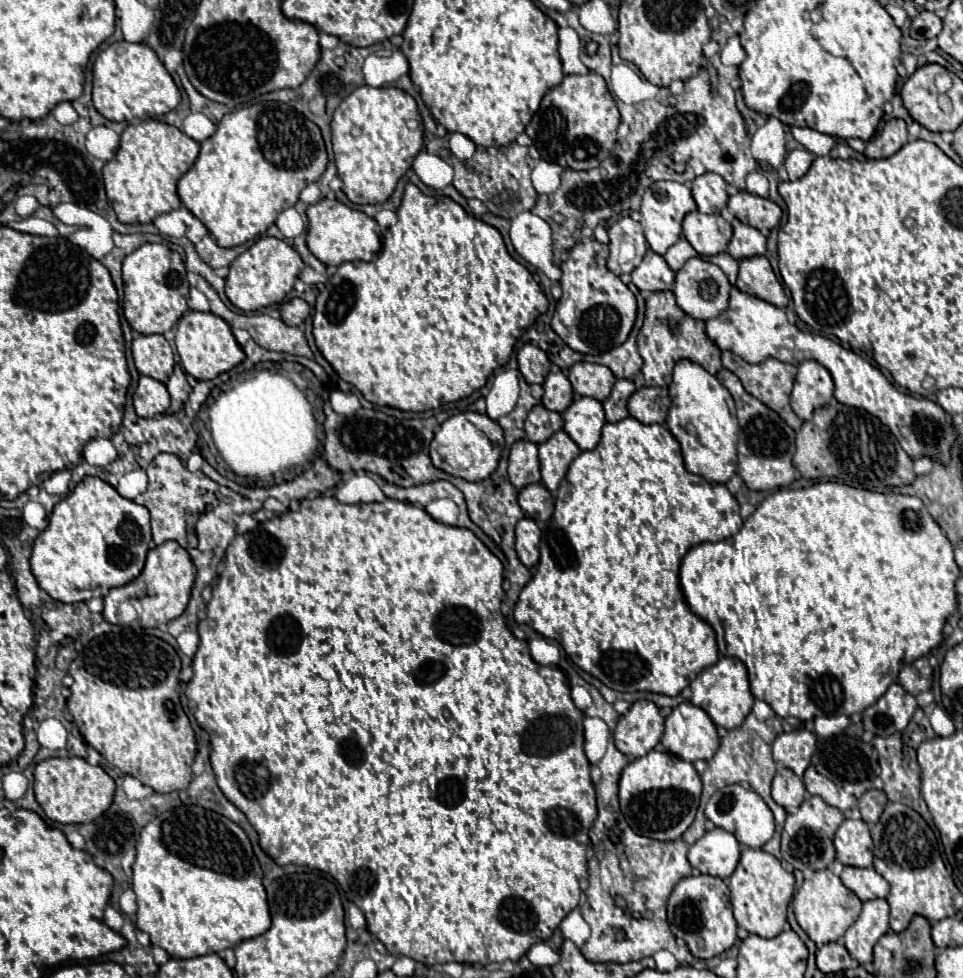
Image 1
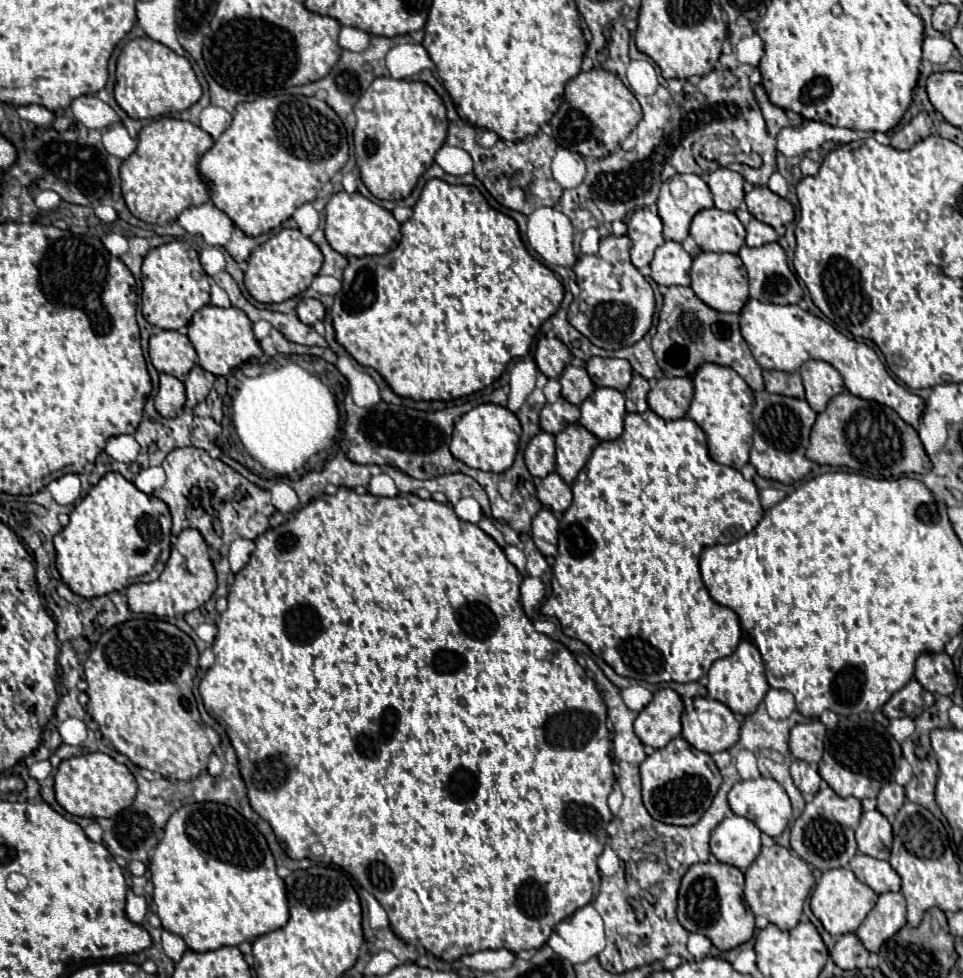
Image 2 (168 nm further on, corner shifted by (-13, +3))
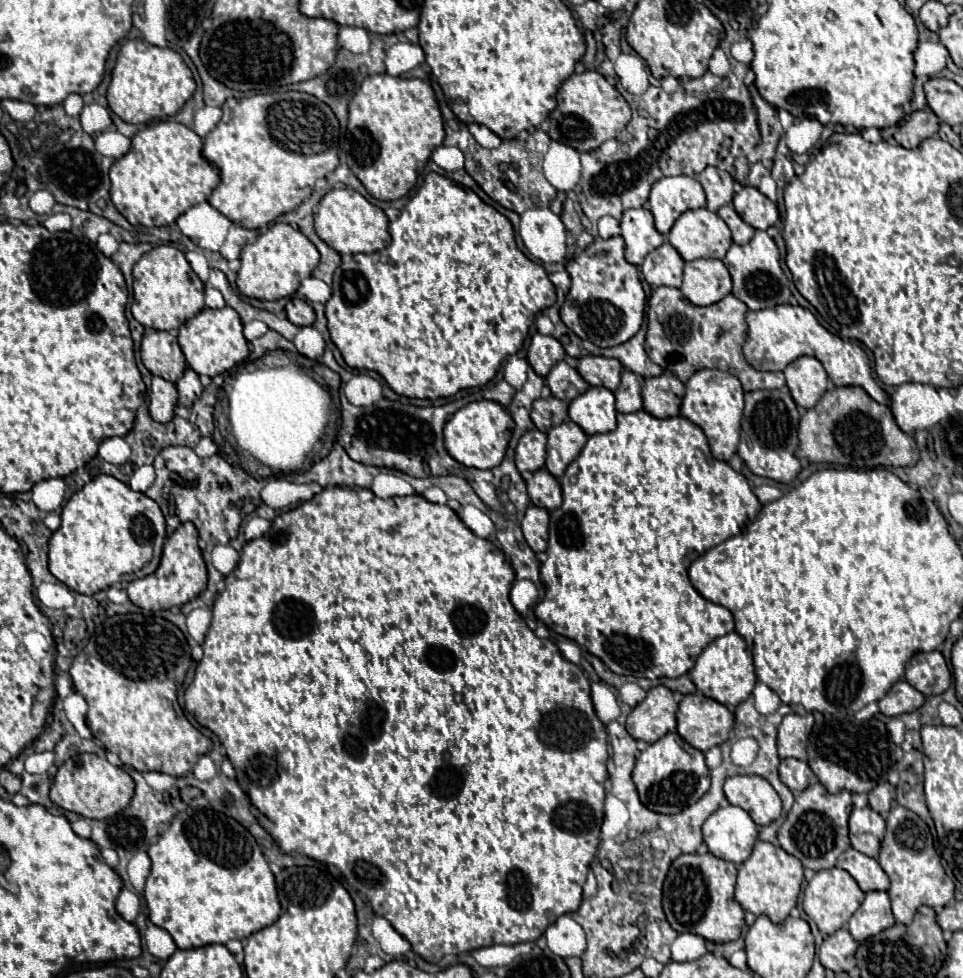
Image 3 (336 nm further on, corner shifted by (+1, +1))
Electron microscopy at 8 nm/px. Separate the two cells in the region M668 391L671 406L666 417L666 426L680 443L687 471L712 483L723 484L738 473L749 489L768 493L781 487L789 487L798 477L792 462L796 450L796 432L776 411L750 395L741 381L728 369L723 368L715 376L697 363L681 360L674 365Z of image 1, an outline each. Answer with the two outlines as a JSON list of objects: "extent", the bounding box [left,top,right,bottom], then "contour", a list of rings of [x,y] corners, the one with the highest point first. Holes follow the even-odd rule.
[{"extent":[666,360,739,484],"contour":[[[681,360],[674,365],[668,391],[671,406],[666,426],[680,443],[685,468],[712,483],[725,484],[736,475],[738,469],[739,425],[731,393],[717,376],[688,360]]]},{"extent":[717,368,798,493],"contour":[[[723,368],[717,373],[717,379],[727,388],[735,401],[739,425],[737,473],[743,479],[744,485],[751,490],[768,493],[781,487],[789,487],[798,477],[792,462],[796,450],[796,432],[776,411],[767,407],[760,399],[750,395],[734,373]]]}]

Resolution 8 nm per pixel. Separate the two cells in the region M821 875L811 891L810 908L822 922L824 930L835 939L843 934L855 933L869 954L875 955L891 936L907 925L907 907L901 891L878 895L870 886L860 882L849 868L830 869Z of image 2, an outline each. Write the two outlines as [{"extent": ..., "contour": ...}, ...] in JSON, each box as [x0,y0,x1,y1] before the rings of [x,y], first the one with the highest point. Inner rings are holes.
[{"extent":[810,868,879,939],"contour":[[[849,868],[830,869],[821,875],[810,895],[810,908],[814,916],[835,939],[843,934],[855,933],[876,905],[879,895],[870,886],[860,882]]]},{"extent":[855,891,907,954],"contour":[[[901,891],[879,894],[876,905],[855,932],[869,954],[877,954],[891,936],[907,925],[906,912]]]}]

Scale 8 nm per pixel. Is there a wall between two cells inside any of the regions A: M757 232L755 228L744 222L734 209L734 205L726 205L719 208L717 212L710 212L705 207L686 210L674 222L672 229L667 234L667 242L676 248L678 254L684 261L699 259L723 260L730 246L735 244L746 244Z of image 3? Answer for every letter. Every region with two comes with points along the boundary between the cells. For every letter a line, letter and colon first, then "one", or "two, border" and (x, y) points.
A: two, border (717, 212), (717, 215), (727, 225), (733, 242)

